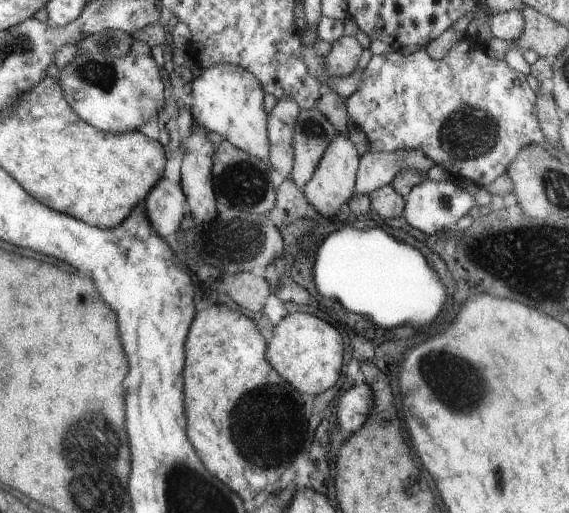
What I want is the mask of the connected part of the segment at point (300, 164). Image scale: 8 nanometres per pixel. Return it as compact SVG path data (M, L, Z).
M315 106L298 113L293 125L293 159L289 177L301 190L318 169L326 147L337 132Z

